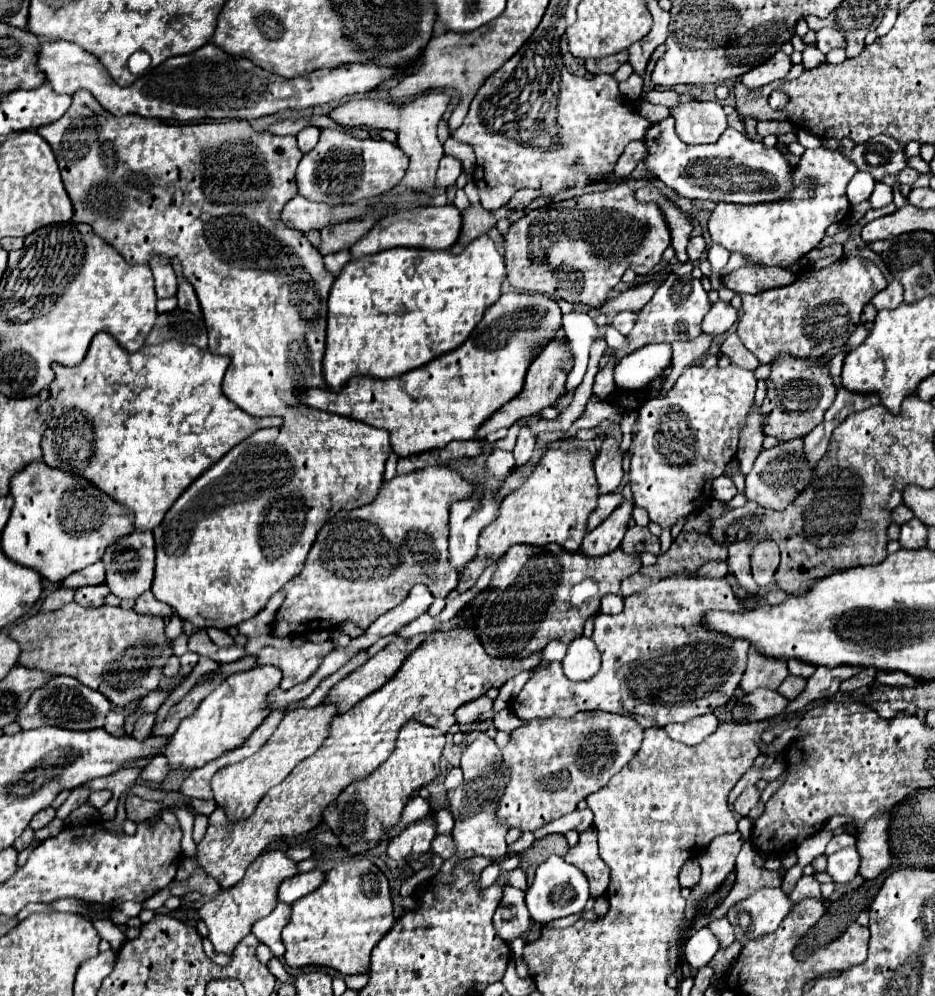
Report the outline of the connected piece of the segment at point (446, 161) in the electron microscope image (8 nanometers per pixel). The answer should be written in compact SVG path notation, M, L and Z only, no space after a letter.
M445 155L439 163L439 169L437 169L437 179L435 179L435 185L447 189L451 185L455 185L457 177L461 175L461 163L455 159L455 157L449 157Z

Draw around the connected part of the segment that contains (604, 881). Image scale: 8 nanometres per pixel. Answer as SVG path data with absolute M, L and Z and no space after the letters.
M587 829L575 847L569 849L565 861L581 869L589 879L591 897L599 897L607 891L609 885L609 869L597 853L597 833L595 829Z

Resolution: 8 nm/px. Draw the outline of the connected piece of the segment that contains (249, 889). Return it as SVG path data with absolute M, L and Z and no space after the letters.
M263 851L249 867L245 877L233 885L231 889L221 889L213 899L203 903L199 909L201 919L209 929L209 941L213 943L215 953L233 953L239 941L251 933L251 927L261 917L267 917L277 905L277 887L283 879L297 875L297 867L291 859L285 857L283 851Z

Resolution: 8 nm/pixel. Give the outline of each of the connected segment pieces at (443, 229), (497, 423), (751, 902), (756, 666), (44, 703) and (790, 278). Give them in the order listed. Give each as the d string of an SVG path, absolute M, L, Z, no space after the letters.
M453 205L443 207L419 207L419 209L403 209L397 211L379 223L359 239L359 243L351 245L351 257L359 259L363 255L373 255L393 247L419 247L419 249L449 249L461 231L461 213Z
M555 339L551 341L543 353L537 355L537 359L533 361L533 365L529 367L527 371L527 381L525 381L525 387L523 387L523 393L519 393L519 397L515 397L515 401L511 401L511 405L503 405L503 409L499 409L495 415L489 417L487 425L481 425L481 429L477 431L475 439L483 439L487 433L491 431L497 431L501 427L511 427L517 419L521 417L529 417L529 415L535 415L539 413L541 409L553 405L555 401L559 401L567 389L565 389L565 381L567 381L567 375L573 367L573 353L571 353L571 345L567 339Z
M763 887L745 901L739 901L739 907L731 907L727 919L735 929L735 937L741 943L747 943L775 931L791 911L791 905L793 901L781 889Z
M749 649L749 661L747 661L747 669L743 673L743 679L739 683L739 689L743 693L751 693L759 687L777 689L787 675L789 675L787 661L763 657L757 651Z
M59 675L59 677L53 677L51 681L47 681L47 685L43 685L41 689L37 689L31 695L31 699L27 701L27 705L19 711L17 723L23 729L37 729L37 727L45 727L45 725L65 727L65 729L77 729L77 731L97 729L97 727L103 727L105 703L107 703L107 713L109 713L111 703L105 701L103 693L85 687L83 683L79 683L73 677Z
M747 265L737 271L731 271L721 279L725 287L735 293L761 293L773 287L785 287L795 281L795 273L779 267L763 267L763 265Z

